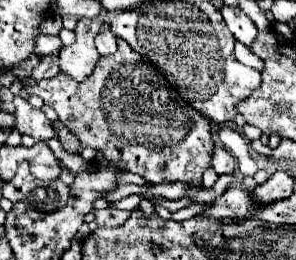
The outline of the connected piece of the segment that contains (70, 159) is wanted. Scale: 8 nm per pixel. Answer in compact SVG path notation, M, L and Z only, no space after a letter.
M48 140L46 144L52 148L52 152L60 158L60 162L62 162L72 174L80 174L80 172L94 170L94 166L92 166L90 162L86 162L80 154L70 154L70 152L66 152L58 140Z

